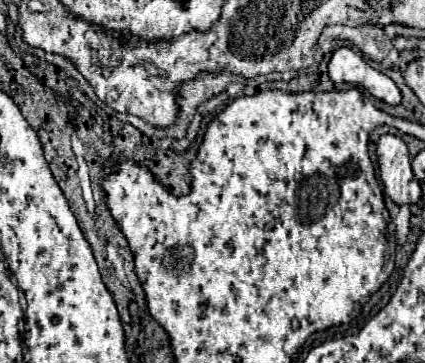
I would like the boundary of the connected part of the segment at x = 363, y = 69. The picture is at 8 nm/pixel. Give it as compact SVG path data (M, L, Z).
M341 46L331 54L329 60L329 78L335 84L341 82L349 82L349 84L359 84L363 86L371 96L395 106L401 102L401 92L395 86L395 82L381 74L379 70L371 68L365 58L349 48L349 46Z

